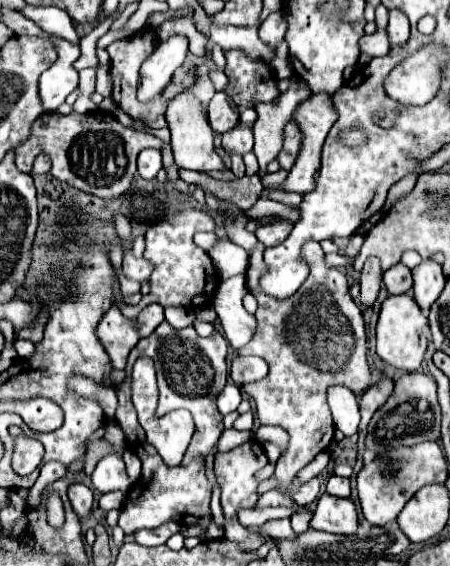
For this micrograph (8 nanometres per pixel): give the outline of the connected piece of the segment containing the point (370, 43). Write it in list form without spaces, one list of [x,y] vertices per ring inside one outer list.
[[[377,27],[377,31],[375,31],[373,35],[363,35],[359,47],[361,47],[363,53],[367,53],[367,55],[371,55],[371,57],[381,57],[381,55],[385,55],[385,53],[391,49],[387,29],[379,29],[379,27]]]

